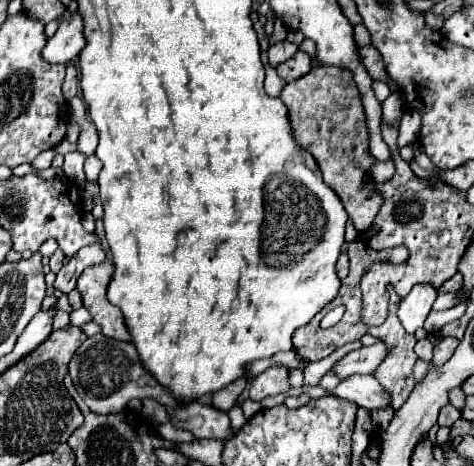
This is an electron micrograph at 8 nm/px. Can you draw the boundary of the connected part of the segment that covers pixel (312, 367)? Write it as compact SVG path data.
M360 340L348 343L334 351L330 356L316 362L309 362L304 368L304 386L317 386L322 376L326 374L338 360L348 352L362 347Z

